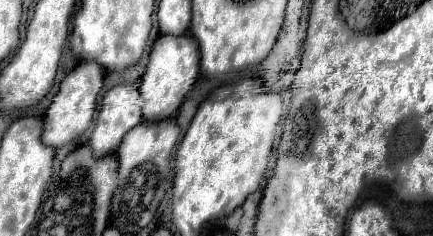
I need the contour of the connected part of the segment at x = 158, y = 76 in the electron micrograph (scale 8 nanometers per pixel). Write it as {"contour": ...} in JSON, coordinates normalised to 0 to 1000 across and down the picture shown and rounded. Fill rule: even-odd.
{"contour":[[[370,148],[351,191],[337,309],[323,360],[323,403],[333,419],[333,496],[342,513],[402,496],[411,453],[425,436],[434,386],[443,377],[457,326],[457,292],[462,292],[462,225],[453,199],[453,165],[443,165],[443,148],[416,148],[416,157]]]}

